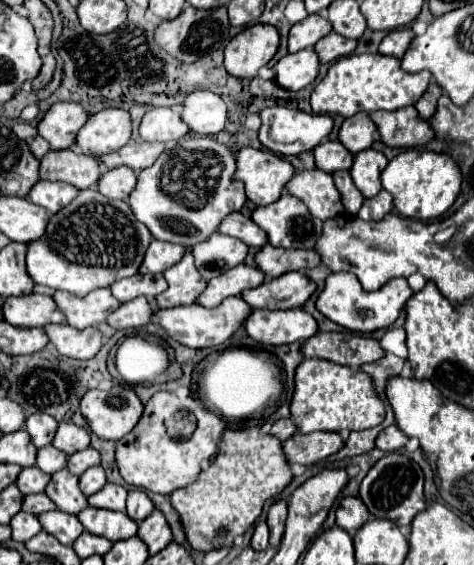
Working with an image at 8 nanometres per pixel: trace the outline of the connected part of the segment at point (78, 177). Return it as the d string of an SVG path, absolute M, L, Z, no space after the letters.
M70 149L50 151L40 161L40 177L46 181L64 181L78 189L90 189L98 183L102 169L94 157L74 153Z

